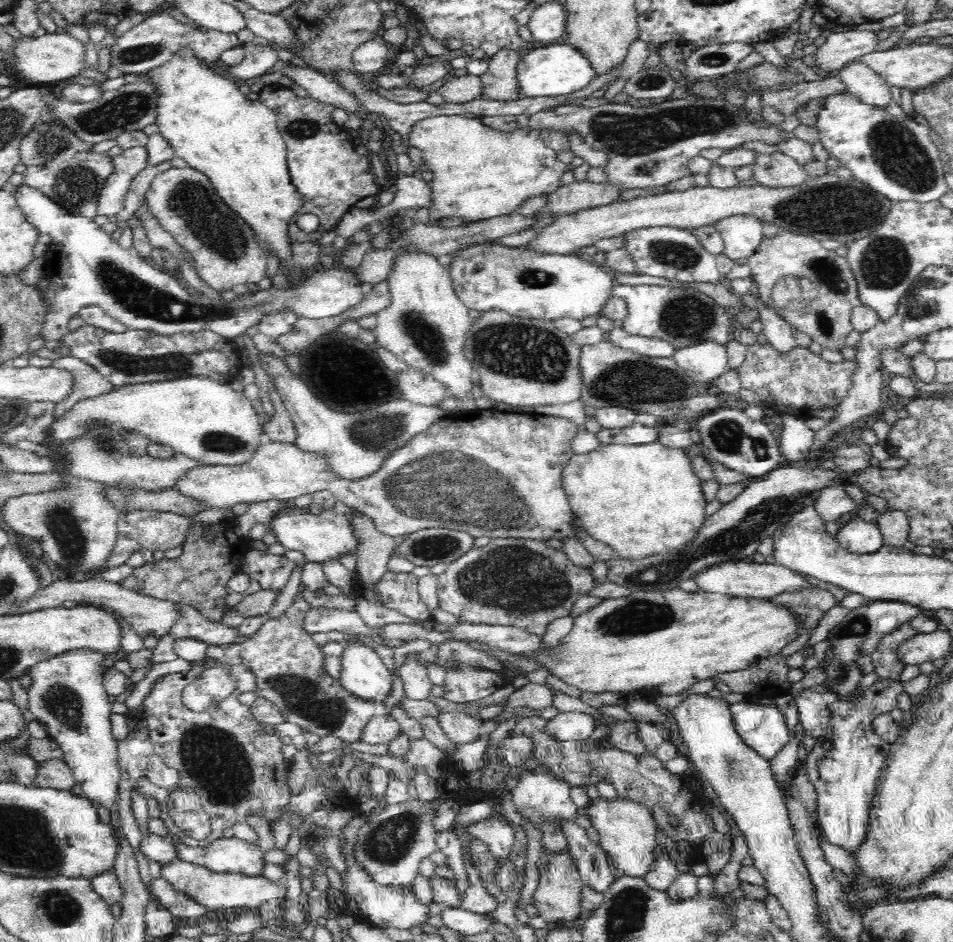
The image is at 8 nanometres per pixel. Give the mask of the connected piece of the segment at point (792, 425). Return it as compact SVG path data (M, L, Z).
M782 414L781 417L782 425L777 432L780 452L785 460L802 460L811 448L814 431L802 417L788 414Z

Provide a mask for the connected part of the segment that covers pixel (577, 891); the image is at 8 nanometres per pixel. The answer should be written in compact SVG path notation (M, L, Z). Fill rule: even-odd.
M569 850L560 851L548 860L542 876L539 880L539 885L533 894L531 904L537 908L537 914L542 916L548 923L555 923L562 920L576 920L584 916L584 911L581 909L581 888L583 882L577 869L577 864Z

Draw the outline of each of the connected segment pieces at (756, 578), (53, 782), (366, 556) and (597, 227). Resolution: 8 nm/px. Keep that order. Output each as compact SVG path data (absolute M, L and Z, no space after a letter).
M750 561L724 562L707 570L697 573L692 579L697 590L738 595L738 597L764 597L773 598L776 594L786 591L795 591L808 586L808 581L798 572L794 572L778 564L754 564Z
M63 757L39 762L37 774L35 787L70 791L76 784L73 770L66 764Z
M357 512L353 519L353 526L357 528L359 536L359 558L355 570L360 575L362 598L366 598L370 604L378 608L384 608L384 601L378 593L378 584L388 572L387 563L392 554L391 550L404 540L404 536L392 538L382 535L374 522L360 512Z
M834 172L822 176L808 176L794 186L769 187L762 184L739 186L722 190L708 184L705 187L691 186L679 192L664 192L645 197L616 200L588 210L554 219L540 227L524 244L523 250L546 254L572 255L582 246L590 246L602 238L616 238L632 230L669 226L676 229L714 226L716 222L730 216L752 214L760 222L770 222L780 231L805 234L816 240L830 238L848 241L862 238L876 225L884 222L892 201L876 192L870 185L854 179L840 178Z

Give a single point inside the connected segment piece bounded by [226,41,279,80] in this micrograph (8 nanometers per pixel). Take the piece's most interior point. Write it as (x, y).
(259, 57)

